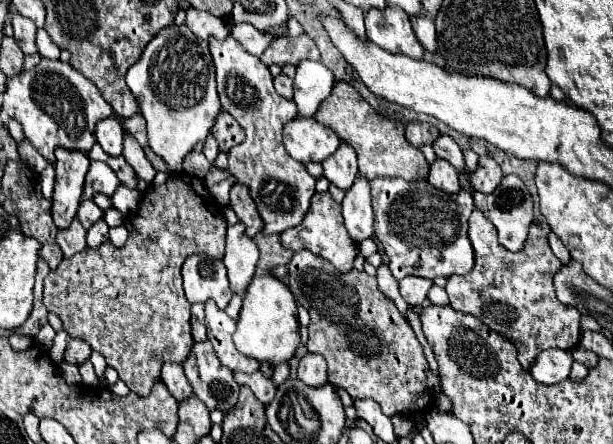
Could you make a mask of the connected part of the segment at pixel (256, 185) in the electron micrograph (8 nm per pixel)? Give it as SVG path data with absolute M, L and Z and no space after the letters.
M227 37L223 41L209 39L209 51L211 51L215 73L217 73L217 93L219 93L219 99L221 99L221 109L227 111L231 117L235 117L237 123L245 129L245 135L247 135L243 139L243 143L239 143L237 147L233 147L229 151L229 173L235 175L239 179L239 183L243 183L251 189L251 197L257 205L257 211L261 213L263 223L265 223L265 227L263 227L265 235L281 233L289 227L299 225L309 211L311 197L315 195L315 177L311 177L307 173L303 163L293 161L293 157L285 151L285 145L283 145L283 137L281 137L283 125L287 121L293 121L293 119L299 117L295 103L281 97L275 91L273 75L269 73L269 67L265 63L261 63L259 57L249 55L233 37Z

